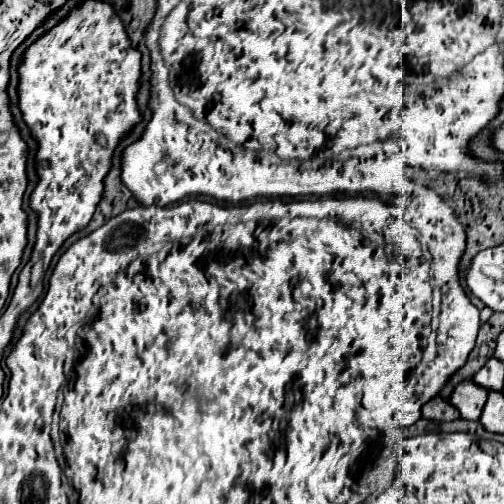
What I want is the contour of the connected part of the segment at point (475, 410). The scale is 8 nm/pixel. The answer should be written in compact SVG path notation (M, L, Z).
M466 379L454 387L454 391L450 395L450 403L454 407L458 407L458 411L464 419L476 421L482 413L486 397L488 397L488 391L484 391L484 387L476 387L476 383L472 379Z

